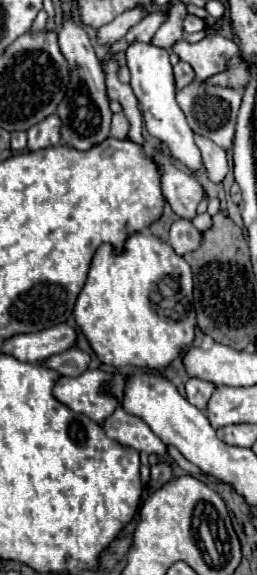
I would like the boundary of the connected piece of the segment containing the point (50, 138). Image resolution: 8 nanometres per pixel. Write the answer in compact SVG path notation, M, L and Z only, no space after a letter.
M48 116L40 124L28 130L28 150L36 152L50 146L60 146L60 120L58 116Z

